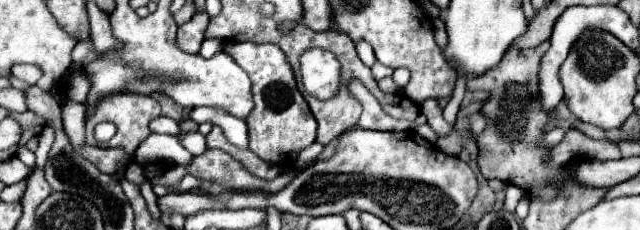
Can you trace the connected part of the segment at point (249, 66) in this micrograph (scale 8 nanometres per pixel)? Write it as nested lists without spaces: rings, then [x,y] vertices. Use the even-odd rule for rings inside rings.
[[[227,42],[223,50],[249,74],[253,84],[255,106],[245,120],[249,128],[249,148],[265,162],[291,166],[293,162],[287,160],[315,142],[317,120],[295,86],[295,78],[285,54],[275,44],[255,42]]]

